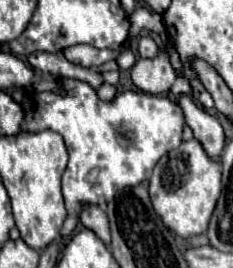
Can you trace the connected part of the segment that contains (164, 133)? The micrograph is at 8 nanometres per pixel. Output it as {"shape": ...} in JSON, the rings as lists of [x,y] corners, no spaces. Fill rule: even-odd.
{"shape":[[[69,78],[63,80],[63,88],[67,90],[65,96],[53,92],[29,94],[29,100],[23,104],[25,130],[49,128],[63,136],[69,152],[67,186],[71,184],[73,188],[67,194],[73,194],[81,202],[105,204],[125,186],[137,186],[151,178],[151,170],[159,158],[181,144],[185,118],[177,102],[169,98],[123,92],[115,100],[103,102],[89,84]],[[91,170],[97,170],[97,182],[89,180]]]}

